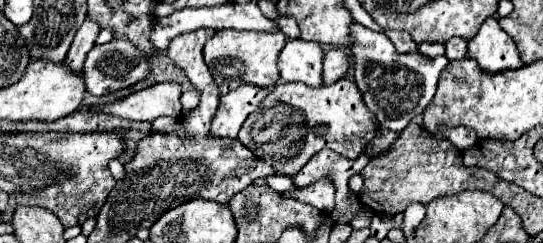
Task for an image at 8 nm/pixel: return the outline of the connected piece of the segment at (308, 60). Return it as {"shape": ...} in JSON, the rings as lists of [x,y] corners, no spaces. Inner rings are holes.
{"shape":[[[289,38],[279,54],[277,66],[283,80],[303,82],[307,86],[321,86],[321,62],[323,50],[317,42],[305,42],[301,38]]]}

